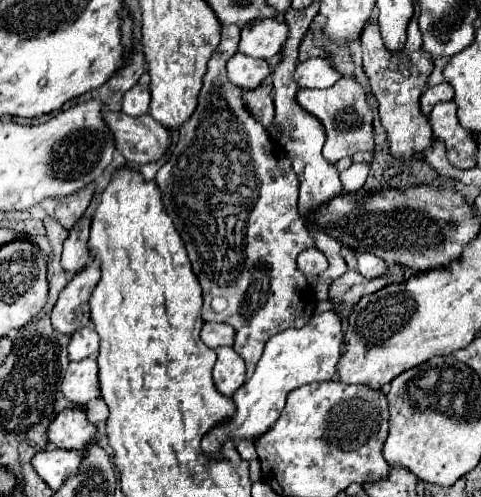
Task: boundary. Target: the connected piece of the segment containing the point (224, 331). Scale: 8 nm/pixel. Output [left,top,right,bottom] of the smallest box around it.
[202,323,236,349]

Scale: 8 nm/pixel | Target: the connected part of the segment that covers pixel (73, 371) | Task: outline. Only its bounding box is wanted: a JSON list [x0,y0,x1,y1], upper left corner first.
[62,357,100,407]

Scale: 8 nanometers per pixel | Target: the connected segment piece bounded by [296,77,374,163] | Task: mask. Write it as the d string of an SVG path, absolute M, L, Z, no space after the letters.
M342 77L330 89L300 89L296 99L298 99L298 105L304 107L304 111L318 117L320 123L324 125L326 145L324 145L322 155L330 163L336 163L338 159L350 157L358 151L372 151L374 149L372 111L368 109L364 89L352 77Z

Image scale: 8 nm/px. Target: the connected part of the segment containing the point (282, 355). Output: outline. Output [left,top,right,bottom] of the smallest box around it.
[200,311,344,459]

